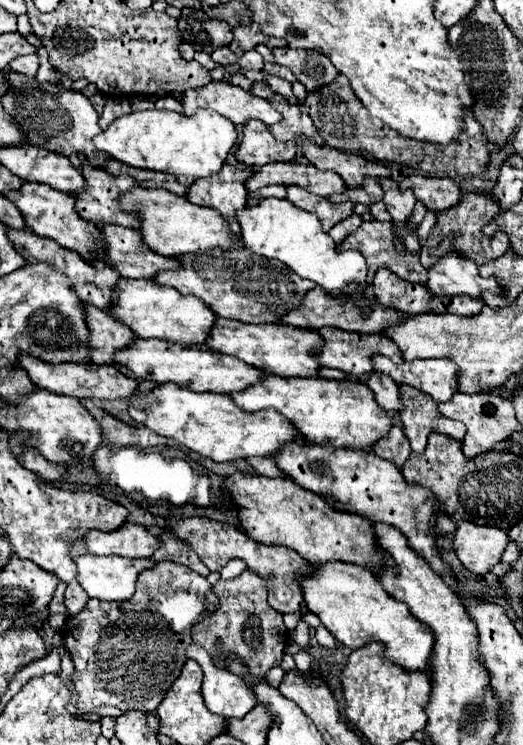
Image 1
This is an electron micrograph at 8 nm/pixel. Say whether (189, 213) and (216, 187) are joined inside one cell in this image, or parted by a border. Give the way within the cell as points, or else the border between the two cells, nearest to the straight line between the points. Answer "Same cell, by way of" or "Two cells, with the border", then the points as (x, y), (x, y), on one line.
Two cells, with the border (186, 197), (192, 204), (197, 204), (201, 207), (217, 208), (217, 211), (221, 212), (225, 221), (228, 221), (233, 235), (241, 237)

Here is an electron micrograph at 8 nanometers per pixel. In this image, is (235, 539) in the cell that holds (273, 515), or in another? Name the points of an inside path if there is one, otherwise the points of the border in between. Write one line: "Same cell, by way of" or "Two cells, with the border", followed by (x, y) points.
Two cells, with the border (242, 528), (256, 542), (261, 542), (268, 546), (285, 546), (295, 550), (315, 568)

